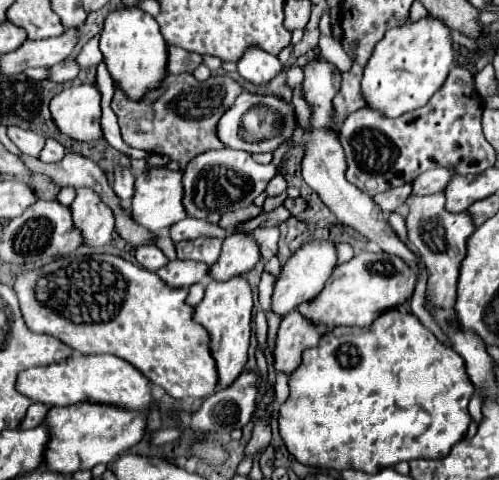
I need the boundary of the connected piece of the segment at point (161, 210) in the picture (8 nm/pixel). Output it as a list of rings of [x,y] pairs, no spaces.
[[[152,168],[148,172],[142,172],[136,176],[136,194],[132,198],[132,218],[148,228],[154,234],[166,232],[172,224],[186,218],[186,210],[182,204],[182,170],[170,170],[170,168]]]

